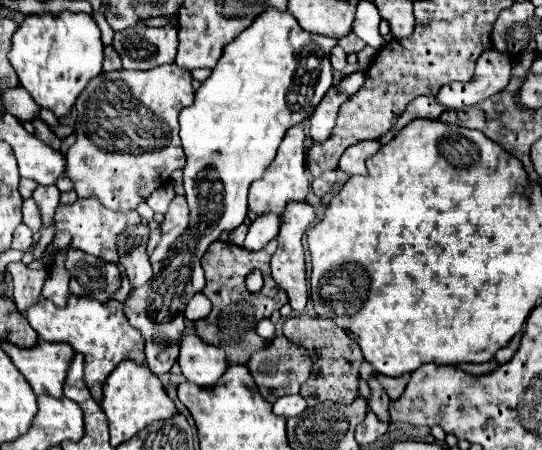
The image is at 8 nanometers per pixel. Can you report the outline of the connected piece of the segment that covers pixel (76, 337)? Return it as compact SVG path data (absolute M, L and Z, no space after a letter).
M39 296L37 304L33 304L27 310L27 320L33 326L33 330L47 342L67 342L75 352L81 352L85 356L85 384L91 392L91 396L99 402L101 400L101 386L105 378L115 370L115 366L123 360L135 360L137 364L145 364L143 356L143 336L139 330L135 330L125 314L123 304L117 300L97 302L89 296L69 296L67 304L63 308L57 308L51 300Z

